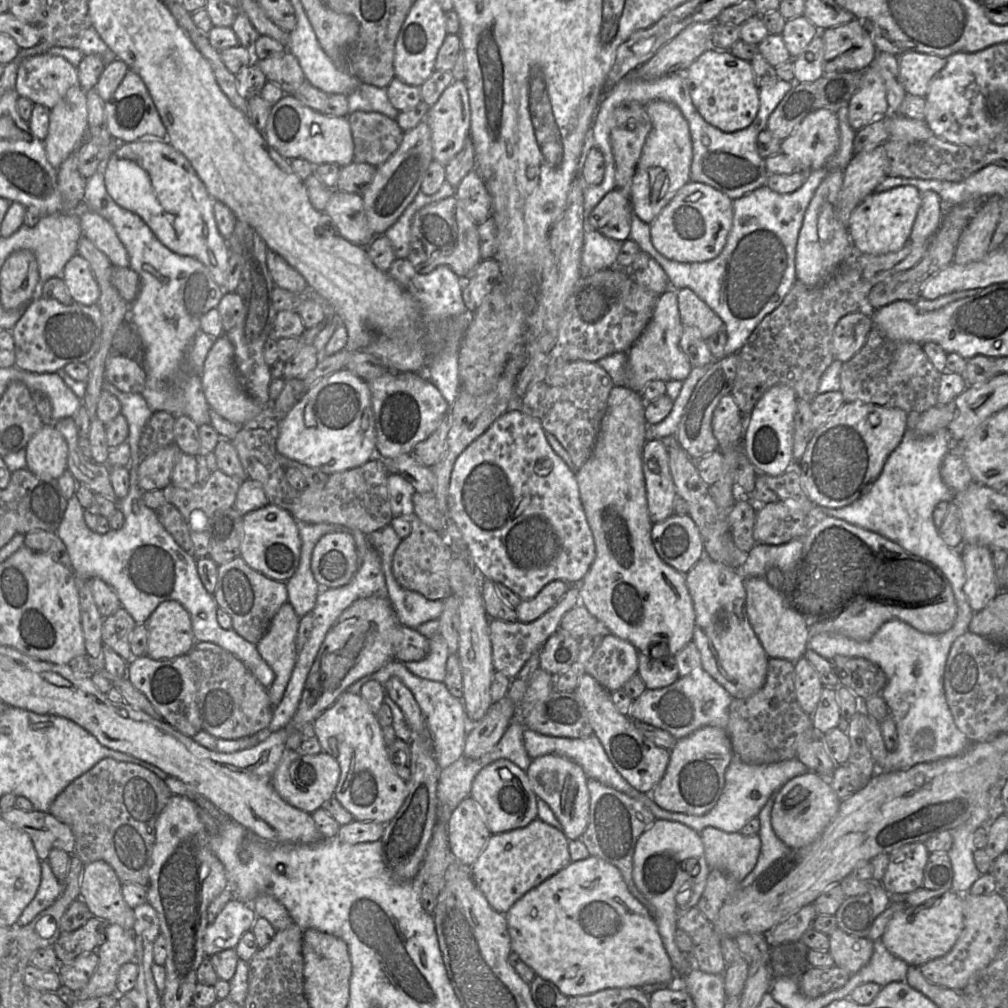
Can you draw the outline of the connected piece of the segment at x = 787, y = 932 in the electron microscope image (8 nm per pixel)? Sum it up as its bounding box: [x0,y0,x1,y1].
[765,904,816,947]

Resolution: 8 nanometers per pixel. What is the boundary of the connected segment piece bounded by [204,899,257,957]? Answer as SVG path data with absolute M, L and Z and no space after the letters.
M238 899L230 900L217 915L215 921L206 928L204 936L204 952L206 957L226 949L235 949L242 935L247 931L251 931L256 919L257 914L251 906Z

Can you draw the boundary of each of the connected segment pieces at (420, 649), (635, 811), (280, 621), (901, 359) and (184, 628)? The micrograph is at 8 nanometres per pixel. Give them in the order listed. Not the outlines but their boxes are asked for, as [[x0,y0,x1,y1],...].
[[391,625,429,662],[580,779,656,912],[256,601,300,704],[840,327,941,415],[145,601,196,660]]

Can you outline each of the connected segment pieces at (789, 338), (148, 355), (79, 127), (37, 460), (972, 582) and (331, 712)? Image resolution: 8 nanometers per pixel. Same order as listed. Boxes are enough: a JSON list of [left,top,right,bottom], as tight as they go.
[[731,240,930,416],[83,161,225,510],[44,84,88,170],[26,423,68,479],[959,544,999,613],[314,691,407,823]]

